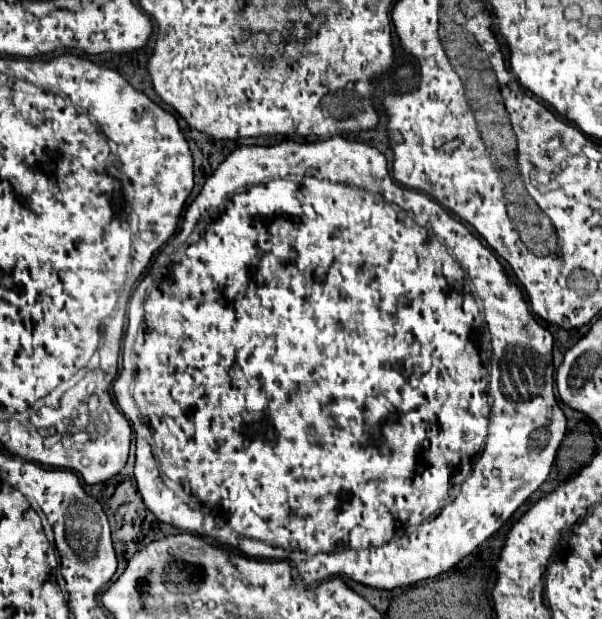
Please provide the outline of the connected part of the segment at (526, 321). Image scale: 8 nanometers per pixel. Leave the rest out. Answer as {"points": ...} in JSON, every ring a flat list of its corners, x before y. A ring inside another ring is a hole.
{"points":[[335,136,335,138,315,142,315,144,299,144,299,142,287,140,287,142,281,142,277,146,239,146,207,178,201,194,187,208,187,214,181,222,179,232,159,250,157,258,149,266,145,280,147,278,151,279,151,284,143,287,142,282,139,282,130,300,129,328,127,328,125,346,123,346,123,366,121,366,119,377,117,375,113,382,112,391,121,412,127,416,127,420,135,428,135,440,137,440,137,444,135,444,137,446,137,452,135,452,137,476,135,476,135,480,137,480,137,488,143,496,145,506,161,522,167,522,179,530,185,530,185,532,195,532,195,534,213,538,219,544,227,542,227,544,239,548,243,554,253,556,253,558,273,558,273,560,289,560,291,558,305,584,317,584,317,582,327,580,329,576,349,576,351,580,361,582,361,584,371,586,371,588,393,590,399,586,411,586,419,580,435,578,435,576,447,572,449,568,453,568,459,560,463,560,479,544,483,544,491,534,495,534,509,520,509,516,547,480,547,476,551,472,557,448,559,448,559,444,565,436,565,428,567,428,567,420,565,420,565,416,563,416,563,412,555,400,555,392,553,392,555,382,553,382,553,362,551,362,551,350,553,350,551,332,547,328,543,328,533,318,527,302,523,300,521,290,517,288,515,282,509,280,503,266,495,258,495,254,489,248,485,248,469,232,469,228,465,224,455,220,433,198,397,184,387,172,385,156,368,144,349,140,344,136],[481,351,490,351,491,353,488,367,487,360,483,360,483,352]]}

